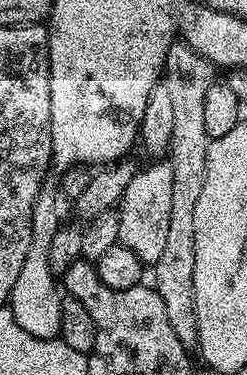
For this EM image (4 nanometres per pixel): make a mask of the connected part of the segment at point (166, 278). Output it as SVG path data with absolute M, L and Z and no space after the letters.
M176 41L172 43L169 53L165 53L165 65L161 76L161 85L170 98L173 112L173 137L169 152L169 162L173 169L173 213L169 213L169 234L165 240L165 250L153 265L153 286L161 301L165 301L165 314L169 317L169 325L173 325L173 333L188 351L194 350L199 341L193 301L193 212L197 210L197 200L201 197L201 188L205 185L205 153L209 140L205 133L204 106L206 94L217 83L215 67L203 55L206 54L190 47L188 43Z

